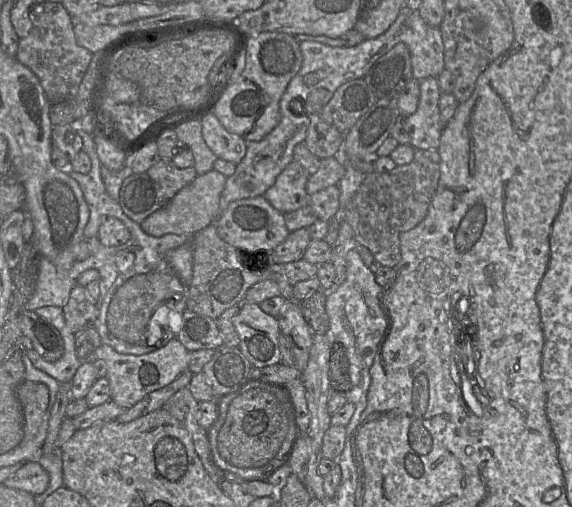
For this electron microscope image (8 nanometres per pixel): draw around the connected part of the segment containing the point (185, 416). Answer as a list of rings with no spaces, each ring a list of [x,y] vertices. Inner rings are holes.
[[[184,387],[167,400],[166,406],[170,414],[179,420],[190,433],[196,453],[210,478],[220,483],[224,480],[222,475],[218,474],[207,459],[204,431],[197,422],[198,404],[199,402],[191,394],[189,387]]]

